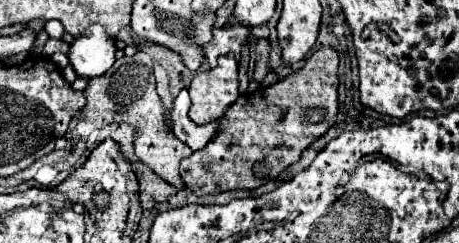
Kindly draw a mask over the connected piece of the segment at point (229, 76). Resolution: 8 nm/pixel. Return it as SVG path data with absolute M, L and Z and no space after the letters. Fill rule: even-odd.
M222 56L210 72L200 72L190 84L192 106L188 116L194 124L208 124L224 116L238 100L238 64L234 56Z

